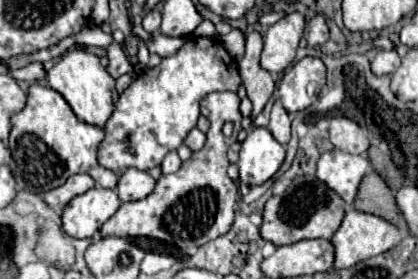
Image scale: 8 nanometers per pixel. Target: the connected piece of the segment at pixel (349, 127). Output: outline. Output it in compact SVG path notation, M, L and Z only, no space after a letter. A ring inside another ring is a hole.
M348 117L330 119L330 141L334 143L336 149L342 149L354 155L364 155L370 147L368 131Z

